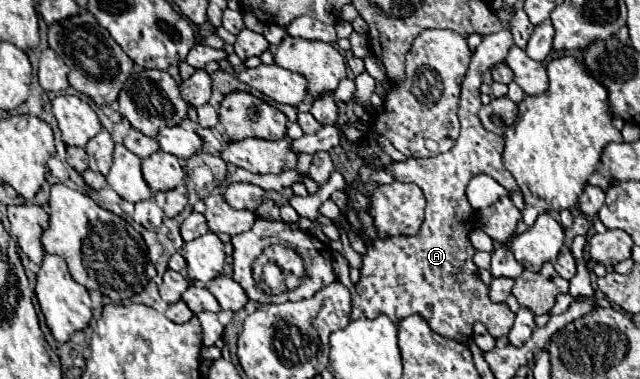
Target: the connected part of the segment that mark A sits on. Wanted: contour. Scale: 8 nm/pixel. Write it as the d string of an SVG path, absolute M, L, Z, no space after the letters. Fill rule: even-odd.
M502 28L496 34L484 36L480 46L474 50L468 72L462 80L458 110L462 130L450 152L432 158L406 158L402 162L390 162L388 166L380 166L376 158L368 158L366 166L372 170L386 170L398 182L412 182L422 188L426 196L426 218L414 236L380 236L372 224L370 208L356 212L348 204L346 218L350 230L366 244L366 254L362 254L360 282L356 284L352 304L360 308L366 318L386 314L394 324L398 324L406 316L418 314L426 320L432 332L446 338L470 336L476 322L482 322L494 338L504 336L512 328L514 312L508 308L508 304L494 304L488 298L488 286L480 280L478 266L472 262L476 248L472 246L468 234L472 228L478 228L478 212L466 198L466 186L476 174L492 176L506 190L518 192L516 180L512 180L512 174L504 168L502 162L504 140L488 132L478 118L478 110L482 106L482 72L504 62L504 56L512 44L512 34L508 28ZM366 238L372 242L368 244Z

